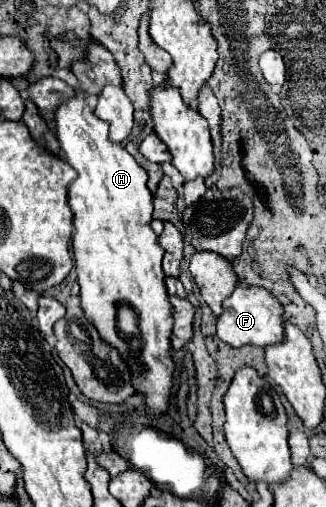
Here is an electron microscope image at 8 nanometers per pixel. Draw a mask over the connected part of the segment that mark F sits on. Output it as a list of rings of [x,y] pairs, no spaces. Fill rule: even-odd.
[[[236,285],[234,293],[224,301],[224,311],[218,317],[216,329],[218,329],[218,339],[228,343],[230,347],[242,347],[242,345],[266,347],[278,343],[284,337],[282,305],[262,287]]]

